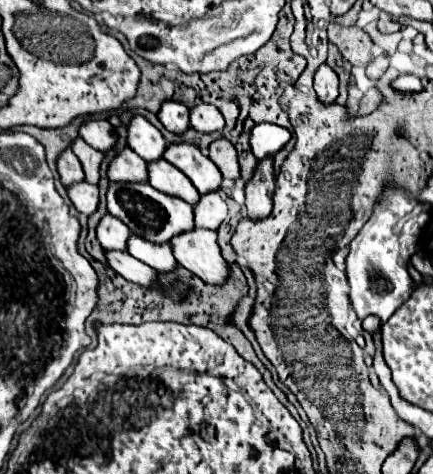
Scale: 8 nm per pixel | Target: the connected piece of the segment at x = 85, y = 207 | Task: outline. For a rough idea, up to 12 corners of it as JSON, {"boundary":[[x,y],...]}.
{"boundary":[[78,181],[66,187],[72,205],[90,215],[98,207],[98,185]]}

